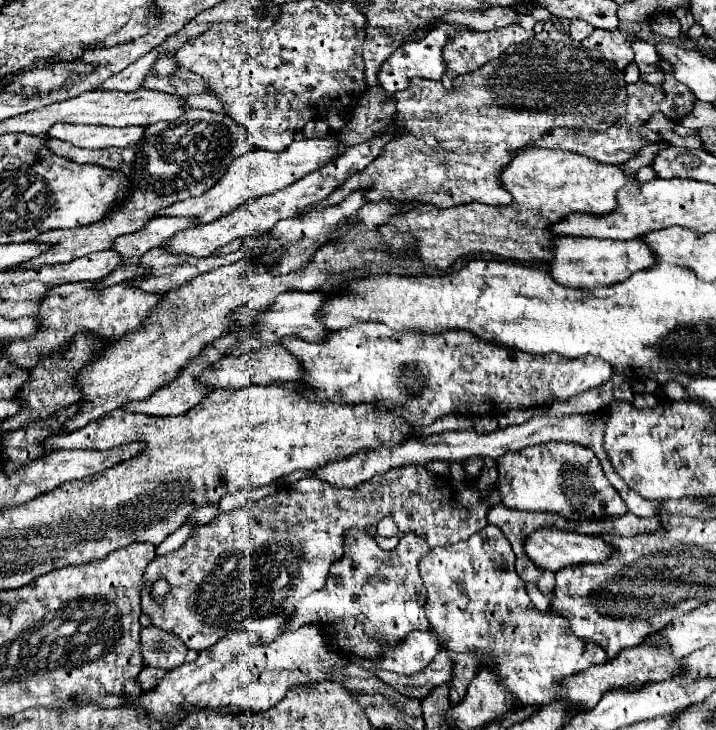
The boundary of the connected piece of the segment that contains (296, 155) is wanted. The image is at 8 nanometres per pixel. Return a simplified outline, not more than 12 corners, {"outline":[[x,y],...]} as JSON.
{"outline":[[338,141],[252,147],[204,195],[156,215],[198,225],[280,191],[336,155]]}

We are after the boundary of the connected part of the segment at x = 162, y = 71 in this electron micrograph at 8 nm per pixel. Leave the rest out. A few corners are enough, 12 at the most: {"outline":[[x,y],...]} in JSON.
{"outline":[[172,53],[154,63],[152,73],[164,77],[178,69]]}

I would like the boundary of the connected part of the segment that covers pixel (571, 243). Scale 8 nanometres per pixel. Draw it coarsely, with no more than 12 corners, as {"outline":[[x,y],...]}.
{"outline":[[556,237],[550,275],[594,289],[654,265],[640,239]]}

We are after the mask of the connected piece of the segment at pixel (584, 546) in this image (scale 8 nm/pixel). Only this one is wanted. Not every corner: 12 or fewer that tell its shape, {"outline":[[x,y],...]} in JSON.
{"outline":[[540,527],[524,543],[538,569],[600,563],[600,537]]}

